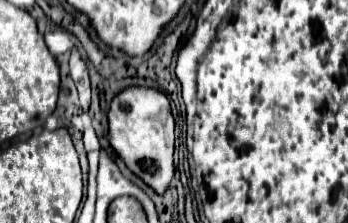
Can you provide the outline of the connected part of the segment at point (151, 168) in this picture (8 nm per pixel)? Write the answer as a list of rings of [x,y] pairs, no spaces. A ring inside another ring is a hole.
[[[127,86],[111,100],[107,120],[109,120],[109,142],[113,150],[119,154],[119,158],[157,194],[163,194],[169,188],[169,182],[173,180],[175,174],[173,168],[175,120],[171,114],[167,94],[149,86]]]

